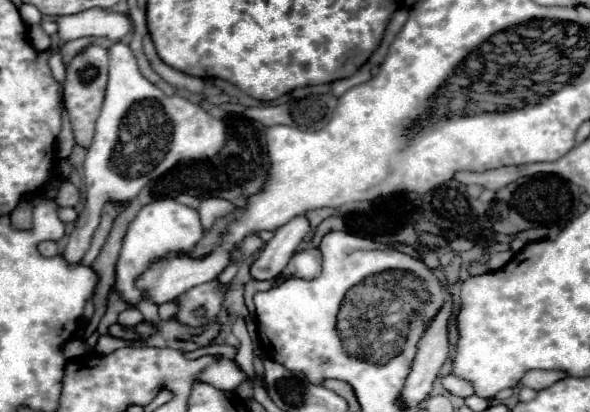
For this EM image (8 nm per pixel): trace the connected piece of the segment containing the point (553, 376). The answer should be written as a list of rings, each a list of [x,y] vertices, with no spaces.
[[[527,371],[521,379],[521,385],[539,391],[539,389],[545,389],[565,377],[567,377],[565,371]]]

